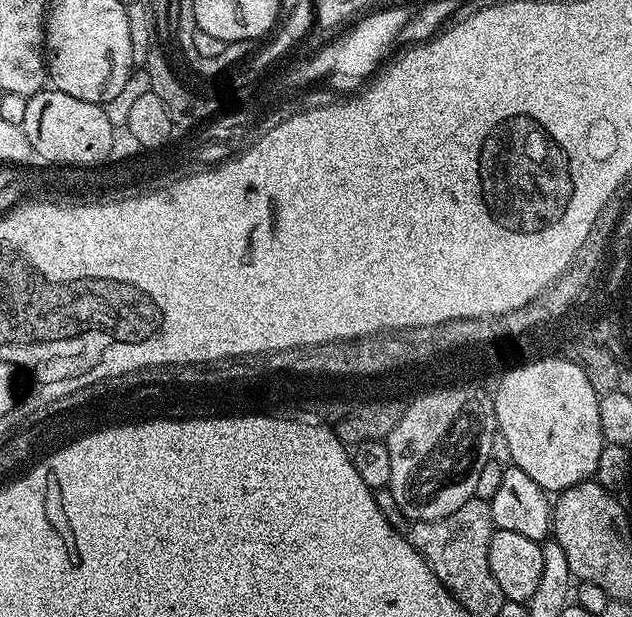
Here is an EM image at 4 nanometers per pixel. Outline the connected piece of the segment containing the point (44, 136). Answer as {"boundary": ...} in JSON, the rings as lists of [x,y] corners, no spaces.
{"boundary":[[[43,88],[28,97],[25,122],[22,124],[23,132],[29,138],[34,155],[39,156],[40,161],[51,166],[95,166],[110,154],[113,148],[113,135],[115,129],[109,122],[106,109],[99,104],[82,102],[79,98],[57,91],[52,88]]]}

